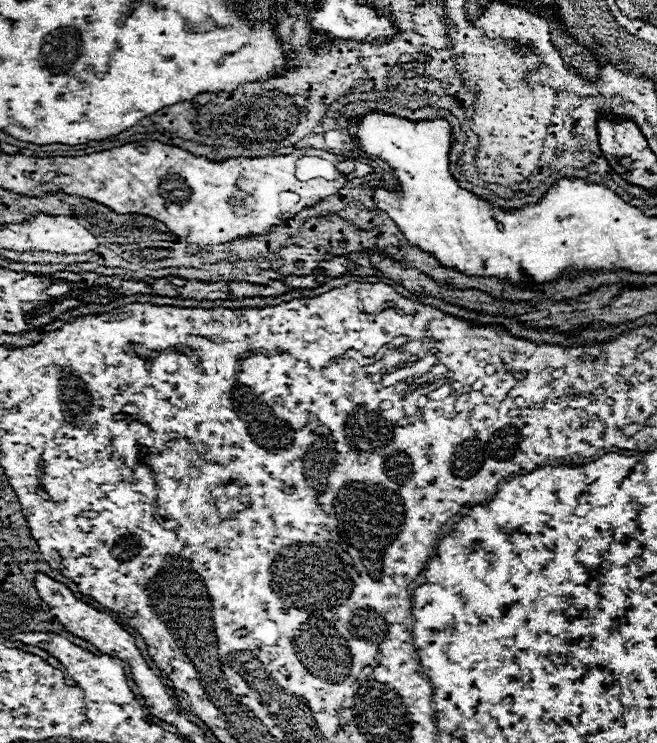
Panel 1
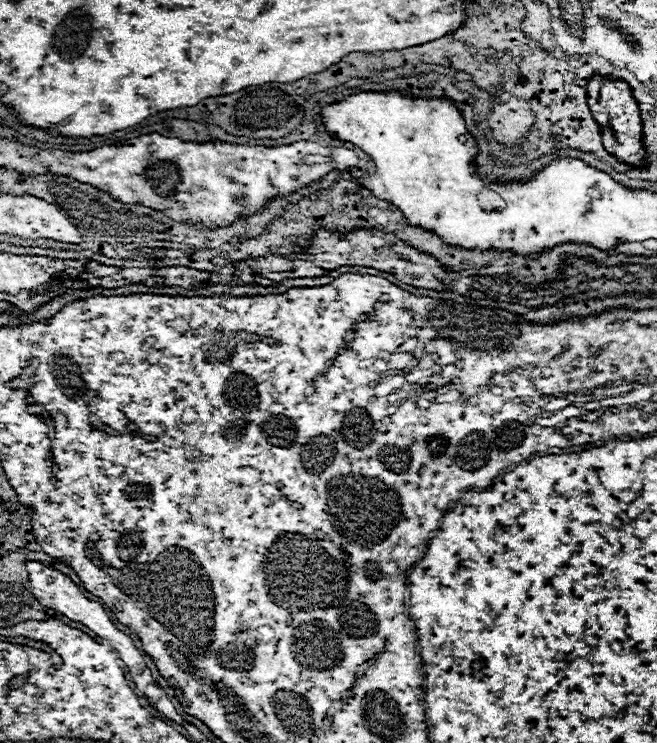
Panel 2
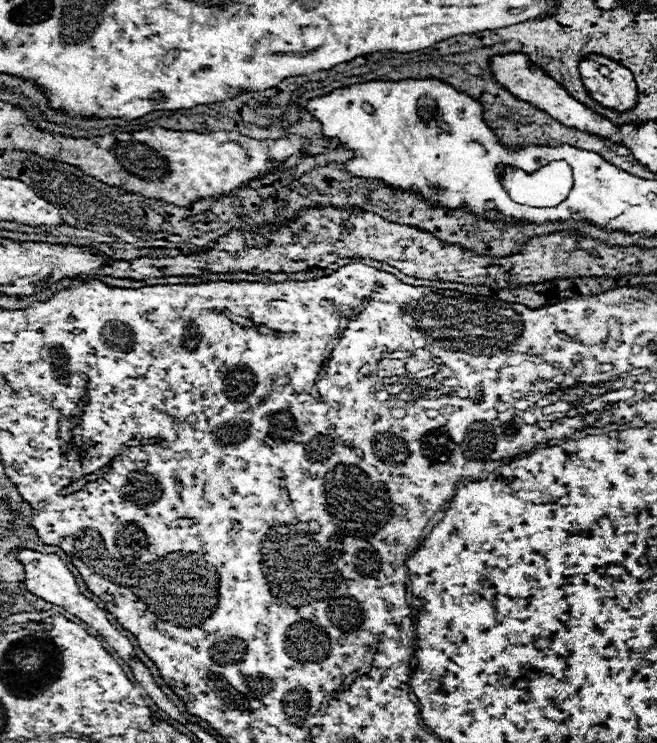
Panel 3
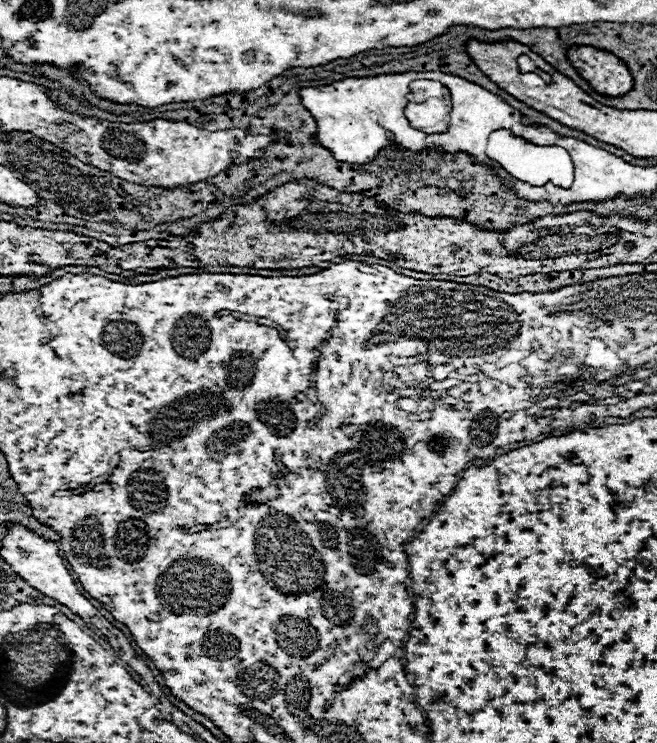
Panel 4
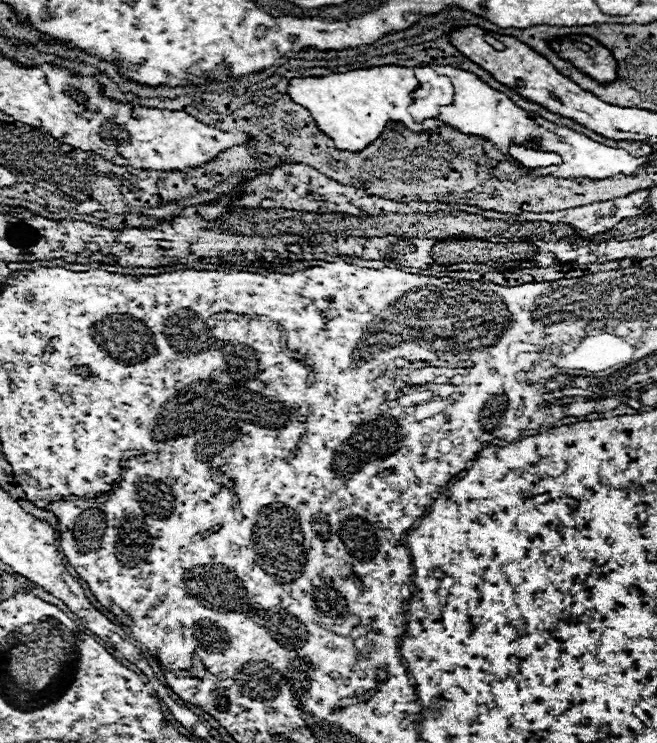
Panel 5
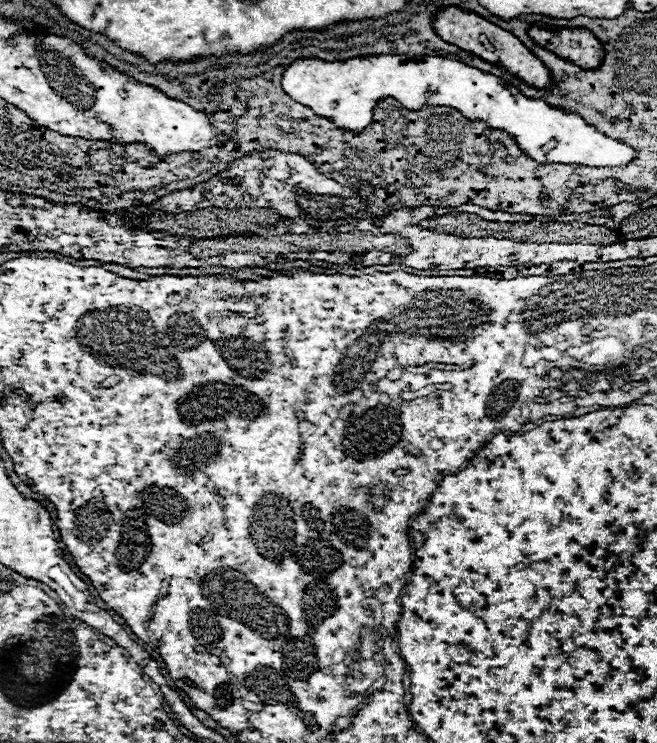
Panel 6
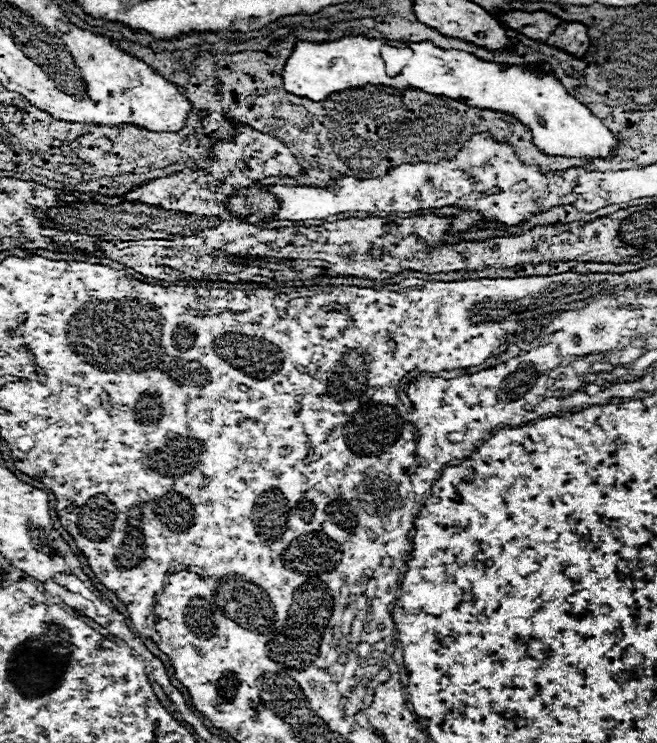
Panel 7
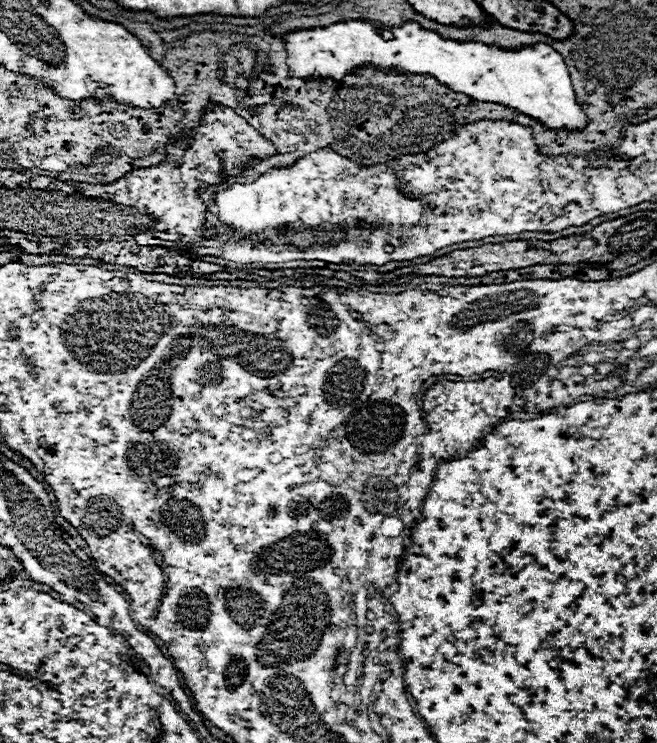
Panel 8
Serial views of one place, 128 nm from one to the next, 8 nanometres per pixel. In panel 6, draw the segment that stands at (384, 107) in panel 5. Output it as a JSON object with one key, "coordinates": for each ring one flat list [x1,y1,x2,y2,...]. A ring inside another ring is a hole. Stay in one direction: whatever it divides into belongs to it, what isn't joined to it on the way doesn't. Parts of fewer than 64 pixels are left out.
{"coordinates":[[392,54,354,56,354,58,348,58,342,62,326,62,320,58,298,58,284,70,282,88,292,100,312,108,318,116,332,118,332,122,336,126,348,128,352,132,364,130,370,124,370,114,372,114,372,108,376,106,376,102,380,98,392,96,408,110,418,110,424,104,450,106,450,108,460,110,470,120,484,120,492,128,506,130,508,134,512,134,516,138,518,146,540,164,558,162,558,164,584,164,584,166,598,166,598,168,600,166,614,168,614,166,626,166,628,162,632,162,636,158,634,148,598,132,594,126,586,124,580,114,550,106,548,102,544,102,540,98,528,98,516,86,500,82,500,78,496,78,494,74,482,72,474,66,468,66,460,60,446,58,446,56,424,56,422,60,406,60,404,64,402,64,402,58,396,58]]}

